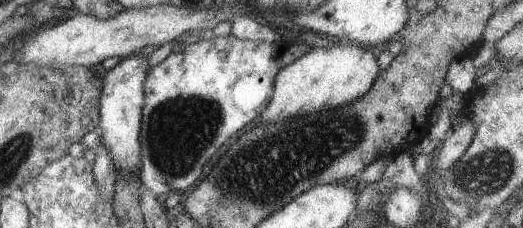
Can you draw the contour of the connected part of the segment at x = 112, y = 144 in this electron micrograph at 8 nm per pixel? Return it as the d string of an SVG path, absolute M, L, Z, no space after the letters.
M148 51L121 58L113 70L106 72L100 95L100 122L98 135L107 148L116 170L129 170L131 174L141 167L141 118L144 106L144 84L151 66Z

